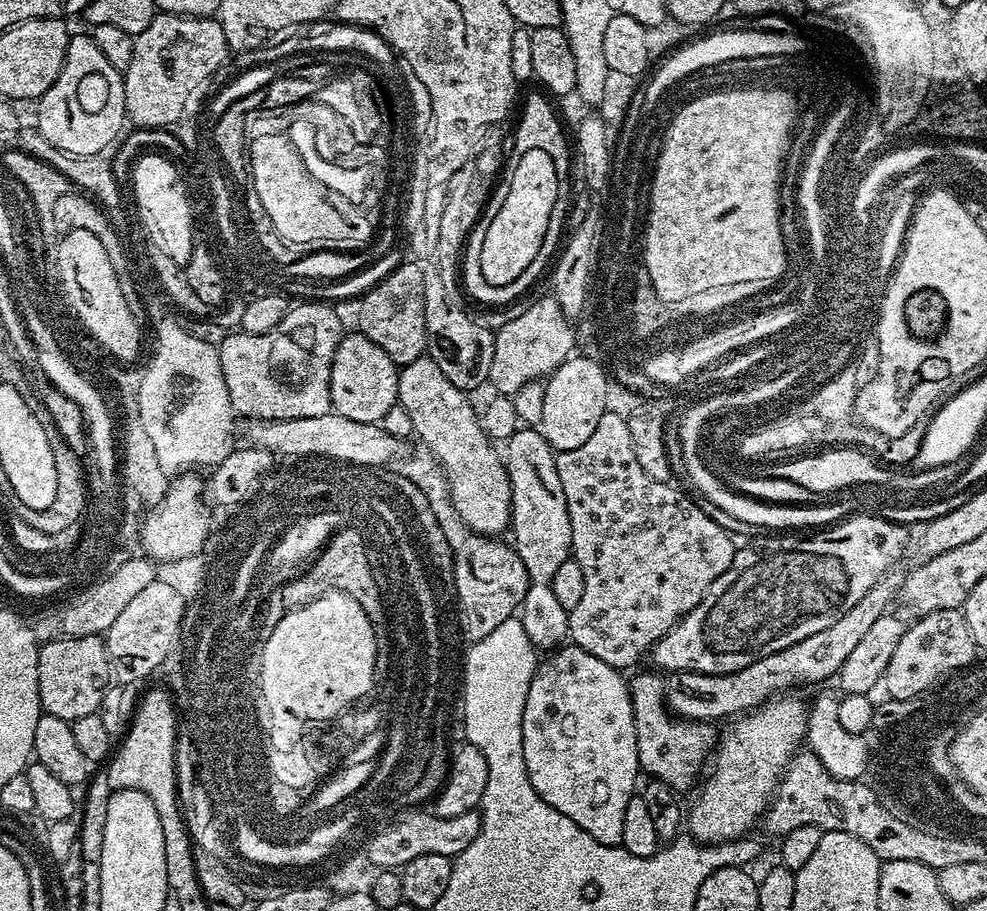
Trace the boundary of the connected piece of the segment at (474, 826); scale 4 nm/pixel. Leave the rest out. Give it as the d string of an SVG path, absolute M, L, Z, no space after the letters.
M422 810L413 811L405 815L403 818L396 820L392 828L386 830L385 833L378 833L373 839L371 847L366 857L369 865L381 868L396 868L395 870L403 870L410 862L414 862L414 858L422 858L426 855L442 855L449 858L455 858L466 850L466 846L470 846L470 842L474 842L474 838L478 838L480 833L480 825L478 816L475 811L462 814L458 818L441 819L440 816L433 814L431 811L420 812Z

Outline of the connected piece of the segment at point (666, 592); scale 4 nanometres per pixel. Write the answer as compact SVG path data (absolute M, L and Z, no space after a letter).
M605 411L604 417L594 426L594 434L578 450L559 453L556 457L558 466L558 478L562 478L562 494L566 494L566 510L570 514L570 538L572 539L571 559L582 566L582 578L586 581L586 590L582 590L582 602L574 606L574 610L568 613L568 635L575 647L586 650L586 654L594 654L594 658L600 658L611 668L625 670L631 664L636 664L640 659L647 657L661 639L676 624L679 624L689 612L693 612L700 605L700 600L708 592L708 587L720 576L723 576L732 567L734 551L732 552L732 540L728 532L716 520L711 520L690 497L684 492L679 492L672 484L654 482L634 454L634 441L630 438L630 426L627 419L618 414Z

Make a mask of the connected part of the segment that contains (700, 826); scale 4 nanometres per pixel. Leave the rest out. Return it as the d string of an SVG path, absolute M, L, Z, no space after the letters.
M784 694L779 698L770 700L759 708L741 715L735 721L736 724L728 733L723 733L718 747L714 752L716 765L712 768L712 777L704 784L704 789L696 796L692 809L686 812L686 832L692 840L704 846L727 844L745 839L748 832L756 823L761 823L762 817L767 813L774 797L780 787L780 781L784 779L784 772L792 762L792 757L801 751L807 734L807 722L809 713L806 704L795 700L795 695Z

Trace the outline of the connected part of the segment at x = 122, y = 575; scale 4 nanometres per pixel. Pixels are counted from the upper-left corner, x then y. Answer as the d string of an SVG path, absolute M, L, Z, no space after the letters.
M140 558L128 560L120 570L111 574L106 582L99 583L95 587L95 591L85 587L81 591L81 596L69 608L64 608L61 612L56 612L41 622L40 628L38 627L39 635L45 641L50 641L66 636L82 638L83 636L100 636L107 633L108 628L114 626L114 618L118 618L118 614L122 614L122 610L126 610L126 606L130 606L130 601L138 594L142 594L142 590L146 590L146 586L154 583L151 568L153 565L147 559L144 560L140 560Z

